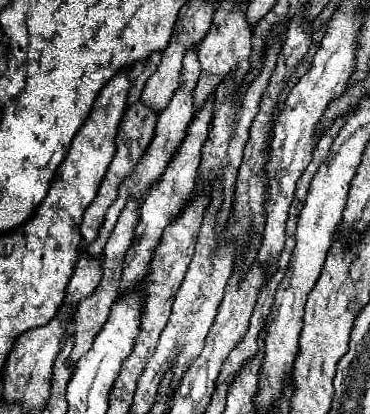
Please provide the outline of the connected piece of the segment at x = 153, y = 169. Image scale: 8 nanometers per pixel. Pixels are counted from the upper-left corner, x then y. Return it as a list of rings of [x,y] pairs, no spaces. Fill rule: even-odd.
[[[195,51],[191,55],[187,55],[187,59],[183,61],[183,75],[181,75],[181,85],[179,89],[175,91],[169,107],[159,115],[157,119],[157,125],[155,125],[155,137],[151,141],[151,145],[147,147],[147,155],[143,155],[143,163],[139,163],[139,167],[135,167],[135,175],[131,175],[131,179],[127,179],[127,183],[123,183],[123,187],[119,189],[119,201],[115,201],[115,207],[111,207],[111,211],[107,213],[107,219],[103,223],[103,227],[99,229],[99,239],[95,239],[95,243],[107,243],[117,219],[119,219],[119,213],[123,211],[123,207],[127,205],[129,199],[139,199],[143,201],[145,195],[149,193],[149,189],[161,179],[161,175],[165,173],[169,161],[173,159],[175,151],[179,149],[181,141],[185,139],[187,135],[187,127],[191,123],[191,117],[195,113],[193,109],[193,89],[197,85],[197,79],[199,79],[199,73],[201,73],[201,67],[199,67],[199,59],[195,59]]]

